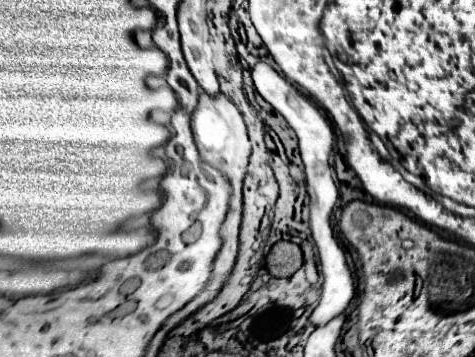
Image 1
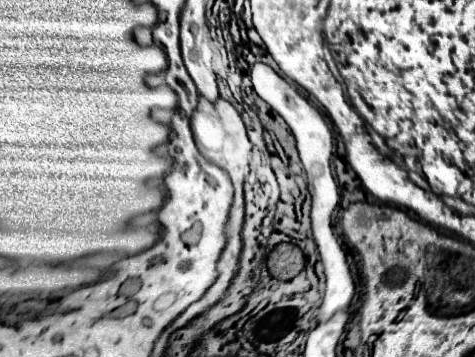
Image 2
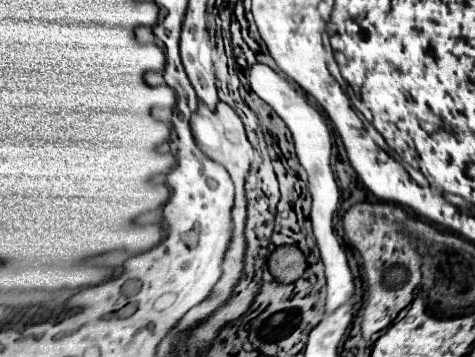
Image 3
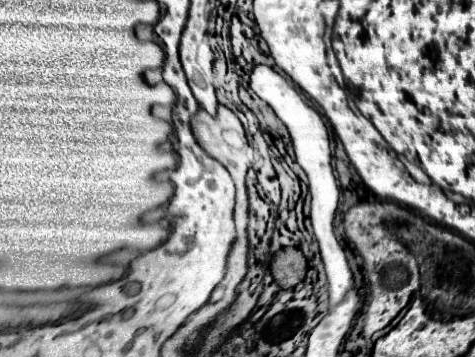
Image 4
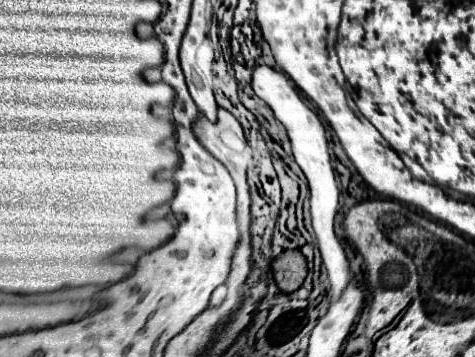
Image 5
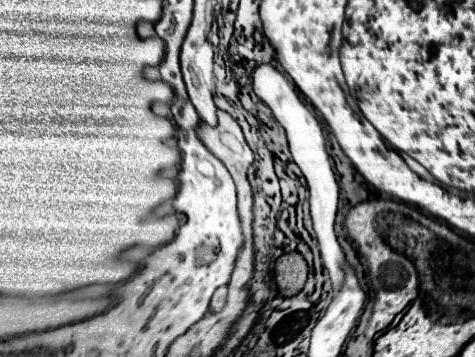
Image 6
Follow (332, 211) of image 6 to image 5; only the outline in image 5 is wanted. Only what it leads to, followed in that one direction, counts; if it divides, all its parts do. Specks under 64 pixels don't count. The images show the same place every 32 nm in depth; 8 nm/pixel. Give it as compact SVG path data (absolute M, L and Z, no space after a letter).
M256 66L252 72L252 82L250 82L252 90L256 92L258 98L262 98L272 110L274 116L284 124L284 128L288 130L288 138L292 142L292 154L296 164L302 168L302 172L308 178L308 186L310 186L310 204L312 204L312 226L316 232L316 240L318 240L318 248L322 254L322 262L328 270L328 278L330 278L330 292L332 292L332 302L336 302L342 292L348 288L350 284L350 268L348 268L348 260L346 254L340 246L340 242L336 240L334 234L334 216L338 210L338 198L340 198L340 190L336 184L336 176L330 164L330 152L328 152L328 138L326 138L326 128L320 120L320 116L308 108L298 92L298 88L294 86L292 80L288 80L284 74L276 72L270 66Z

